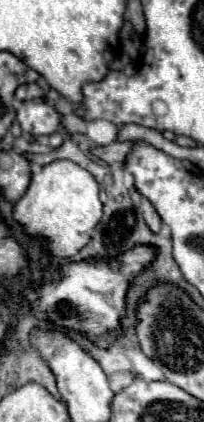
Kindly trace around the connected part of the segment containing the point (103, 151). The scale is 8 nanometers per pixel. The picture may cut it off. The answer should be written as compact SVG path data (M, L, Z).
M114 141L114 143L106 145L106 147L96 147L92 153L94 153L96 157L100 157L104 163L112 165L112 163L124 163L126 157L132 153L132 147L134 147L134 143Z

